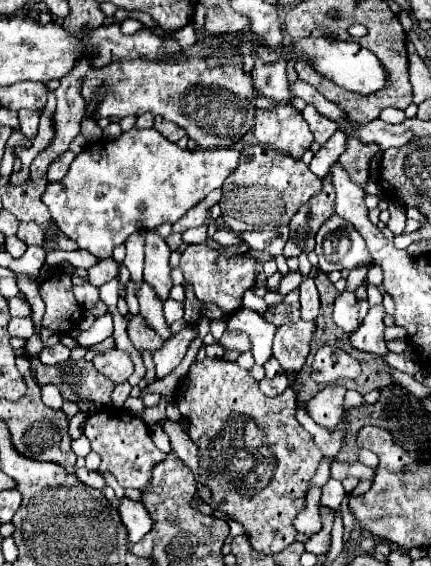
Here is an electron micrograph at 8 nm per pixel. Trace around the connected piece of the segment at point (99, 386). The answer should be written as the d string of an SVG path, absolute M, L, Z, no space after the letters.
M33 354L33 370L37 372L39 384L53 384L57 388L65 386L63 400L69 402L93 402L97 408L111 406L111 382L107 378L97 376L93 364L85 358L73 360L73 364L45 366Z

